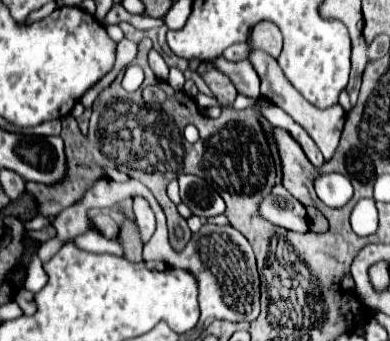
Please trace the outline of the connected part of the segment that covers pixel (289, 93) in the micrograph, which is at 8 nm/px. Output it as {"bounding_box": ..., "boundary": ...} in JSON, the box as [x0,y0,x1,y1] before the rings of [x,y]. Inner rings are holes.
{"bounding_box":[249,51,345,161],"boundary":[[[253,51],[251,57],[249,57],[249,61],[251,61],[251,65],[255,67],[255,71],[257,71],[259,79],[261,79],[261,97],[267,99],[267,101],[271,101],[273,105],[281,107],[283,111],[287,111],[287,113],[311,135],[311,139],[313,139],[313,141],[317,143],[317,147],[321,149],[325,161],[329,161],[329,159],[335,155],[337,147],[339,147],[339,137],[341,137],[343,123],[345,123],[345,111],[343,111],[343,107],[341,107],[339,103],[333,105],[331,109],[315,109],[313,105],[309,105],[309,103],[295,91],[295,87],[285,79],[285,75],[283,75],[281,67],[277,65],[277,61],[275,61],[271,55],[263,53],[263,51]],[[263,65],[267,65],[265,77],[263,77]]]}

